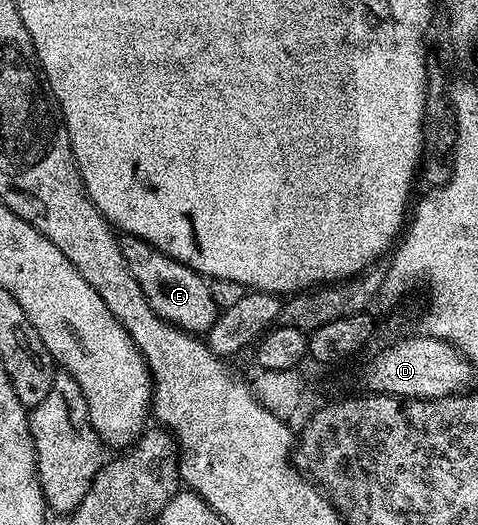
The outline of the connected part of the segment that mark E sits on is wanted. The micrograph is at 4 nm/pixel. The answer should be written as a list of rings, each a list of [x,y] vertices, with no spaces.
[[[122,235],[120,242],[123,258],[135,282],[139,282],[151,310],[155,310],[155,314],[159,314],[159,318],[163,318],[168,324],[173,324],[185,332],[208,333],[218,318],[219,310],[211,298],[206,277],[183,262],[163,254],[158,248],[137,236]]]

